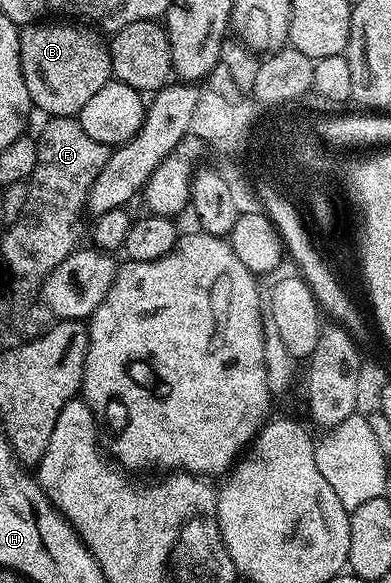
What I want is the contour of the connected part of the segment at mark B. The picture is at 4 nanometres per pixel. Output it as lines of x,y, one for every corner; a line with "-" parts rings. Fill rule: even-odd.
48,20
31,23
19,33
21,70
31,105
50,118
75,117
89,97
98,92
112,76
109,45
103,35
88,26
83,27
81,33
74,26
77,25
62,20

